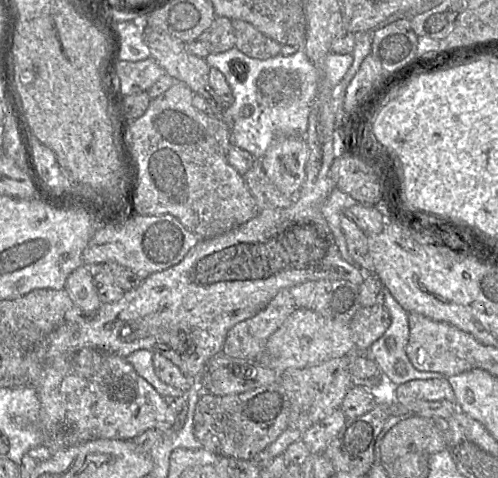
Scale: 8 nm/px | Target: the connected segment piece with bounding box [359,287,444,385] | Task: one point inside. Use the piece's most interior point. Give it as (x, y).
(391, 348)

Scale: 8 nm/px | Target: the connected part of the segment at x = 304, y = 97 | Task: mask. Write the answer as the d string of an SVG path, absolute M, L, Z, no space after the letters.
M233 47L222 53L210 53L206 63L218 69L226 78L233 101L222 113L231 133L231 145L261 159L277 138L300 137L305 140L310 105L319 95L330 95L352 65L352 54L330 52L320 65L314 65L303 48L292 55L259 60L246 56Z

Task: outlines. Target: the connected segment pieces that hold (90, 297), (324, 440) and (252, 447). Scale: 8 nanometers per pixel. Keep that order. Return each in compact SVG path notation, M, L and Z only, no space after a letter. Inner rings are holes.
M82 265L76 268L67 278L65 291L75 306L88 314L94 314L103 304L94 285L93 268Z
M336 409L331 415L314 424L302 433L301 440L311 453L323 453L329 442L338 434L346 421L342 409Z
M280 382L231 395L202 392L193 414L193 432L206 450L229 458L251 460L288 428L291 407Z

